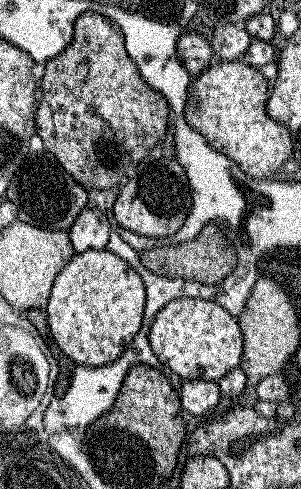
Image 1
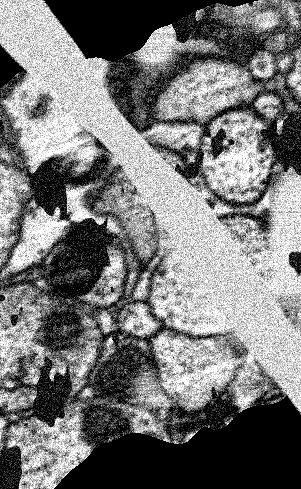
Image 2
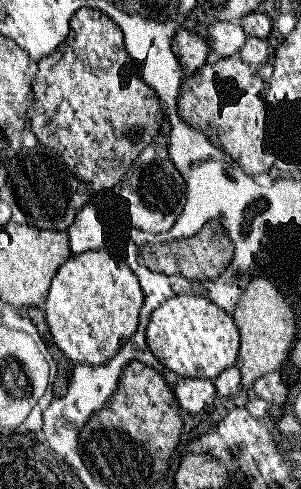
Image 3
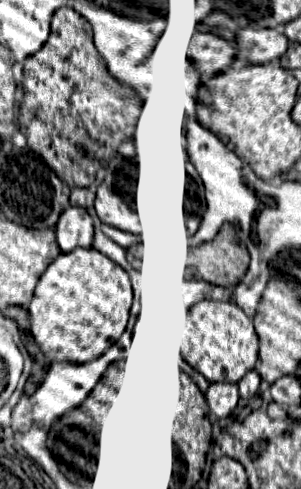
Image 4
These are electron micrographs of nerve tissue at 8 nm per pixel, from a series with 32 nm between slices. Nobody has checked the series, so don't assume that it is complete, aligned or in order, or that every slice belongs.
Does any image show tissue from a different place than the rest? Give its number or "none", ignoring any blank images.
none

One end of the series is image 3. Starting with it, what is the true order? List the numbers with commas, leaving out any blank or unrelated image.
3, 4, 1, 2

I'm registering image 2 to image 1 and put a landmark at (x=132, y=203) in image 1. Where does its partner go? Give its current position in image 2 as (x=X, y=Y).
(x=98, y=291)

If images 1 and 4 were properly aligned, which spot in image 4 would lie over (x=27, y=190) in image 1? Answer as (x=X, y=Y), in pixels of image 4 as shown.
(x=13, y=188)

